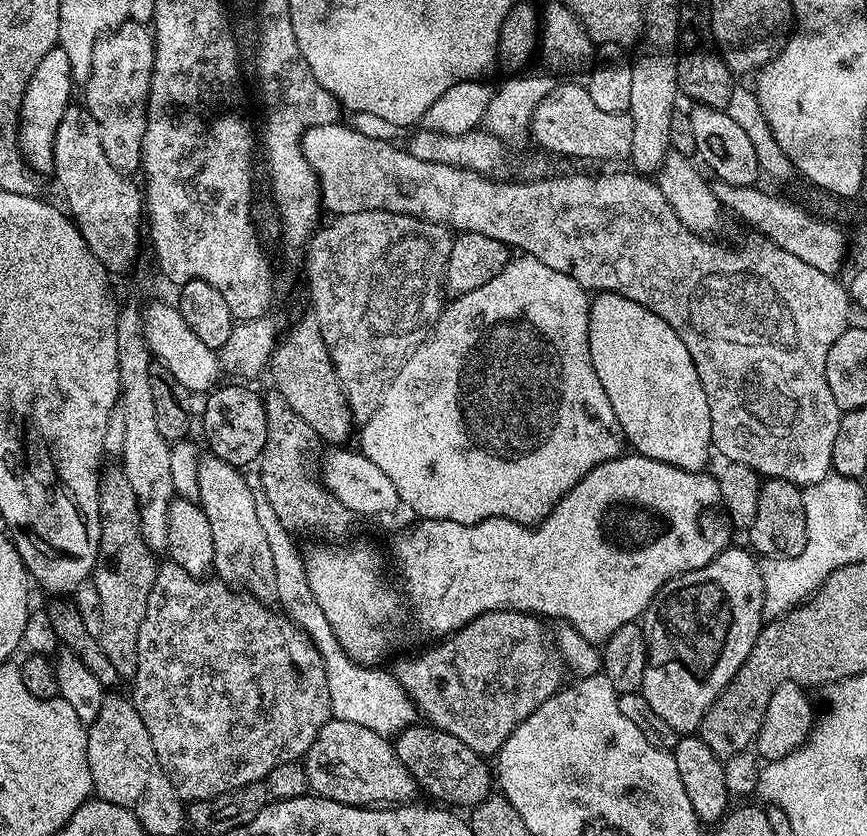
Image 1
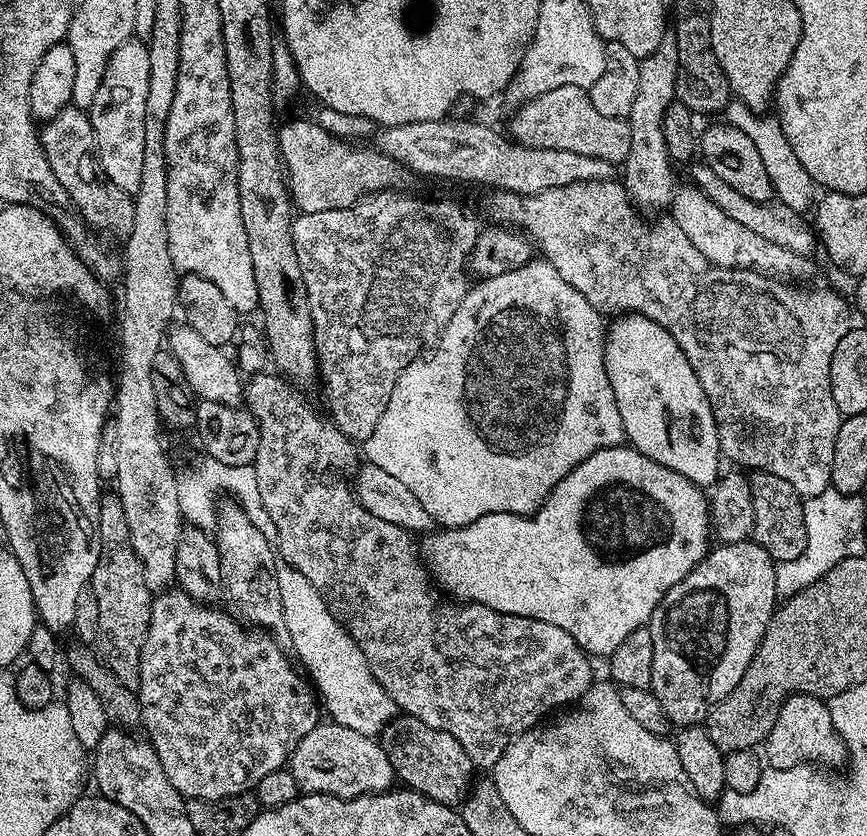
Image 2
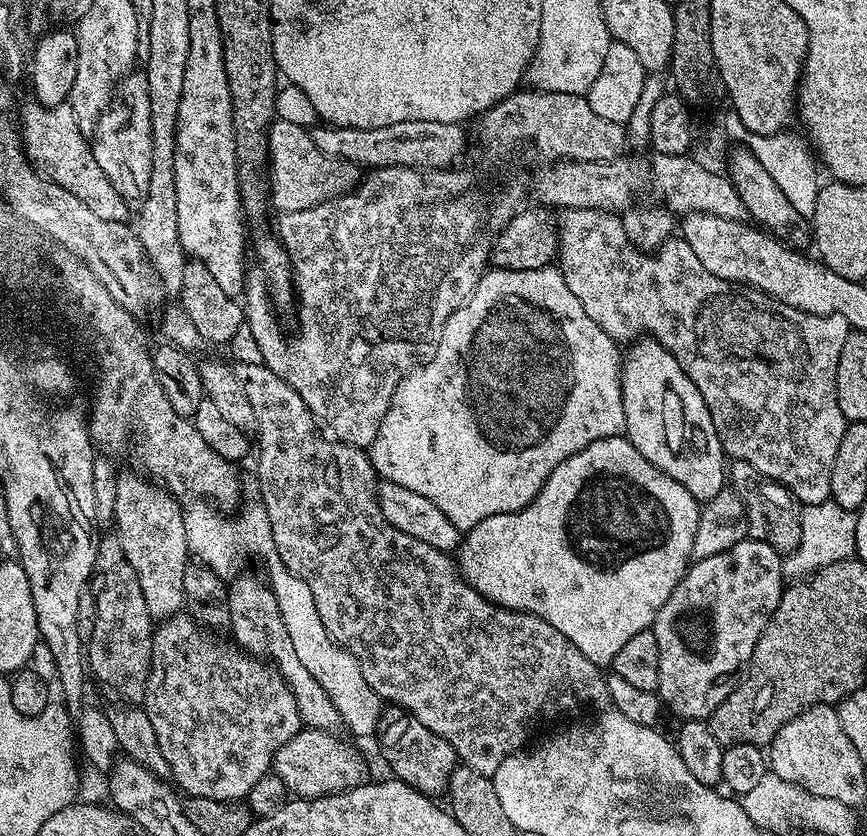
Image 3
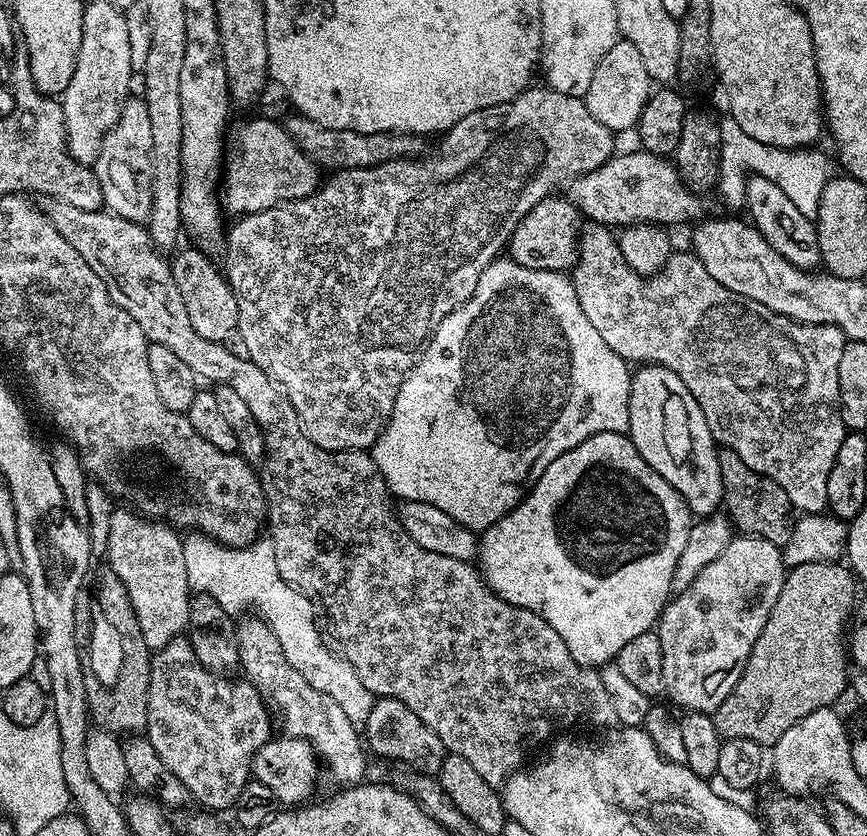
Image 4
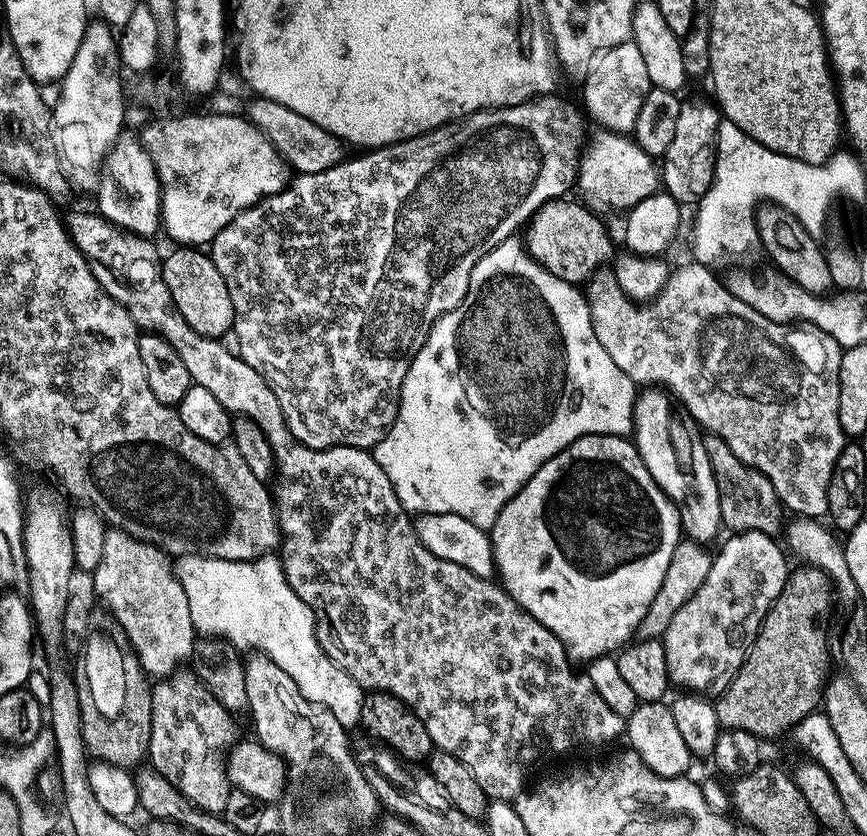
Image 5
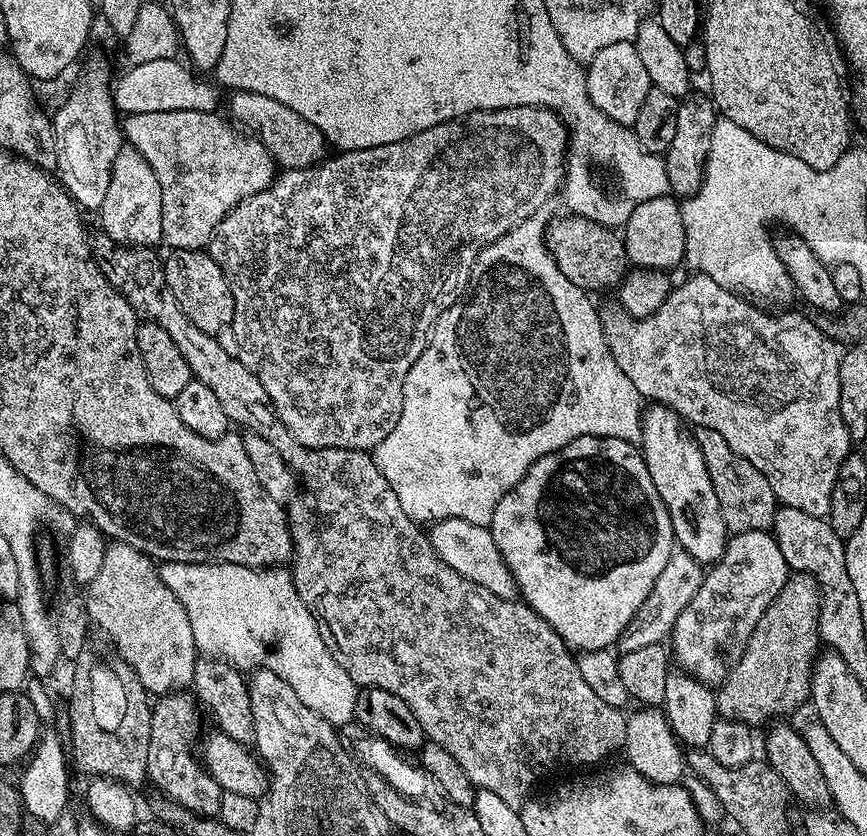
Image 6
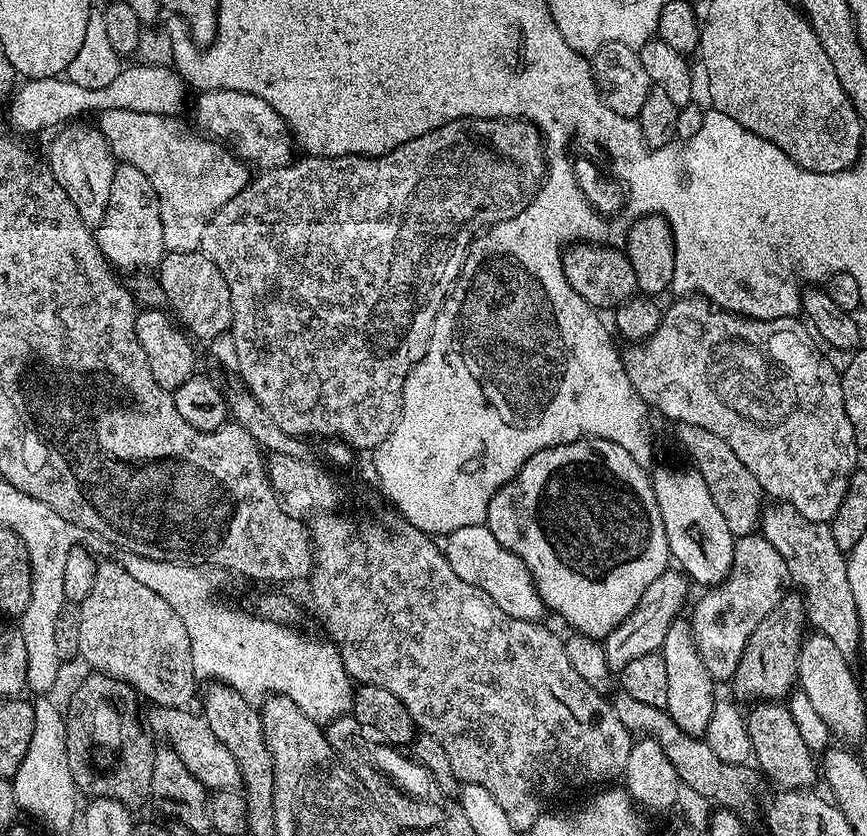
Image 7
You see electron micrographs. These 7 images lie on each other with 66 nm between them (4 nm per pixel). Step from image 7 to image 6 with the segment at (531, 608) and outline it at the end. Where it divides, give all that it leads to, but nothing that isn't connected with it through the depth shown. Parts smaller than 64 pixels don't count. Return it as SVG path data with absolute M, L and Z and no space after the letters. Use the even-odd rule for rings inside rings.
M446 518L437 520L426 532L432 548L450 566L450 570L458 570L462 578L474 582L478 586L486 586L492 594L503 600L516 600L518 589L498 546L494 542L491 531L482 526L474 526L474 522L466 522L462 518Z

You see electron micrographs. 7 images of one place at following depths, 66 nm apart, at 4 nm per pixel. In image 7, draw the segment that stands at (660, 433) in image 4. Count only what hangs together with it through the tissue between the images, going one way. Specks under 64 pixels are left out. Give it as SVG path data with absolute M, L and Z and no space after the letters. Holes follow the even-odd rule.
M695 467L660 468L651 473L654 494L658 498L658 510L662 510L662 522L666 526L666 542L679 571L703 586L720 584L728 577L734 562L737 537L730 534L726 518L714 506L714 497L706 490L706 482Z

